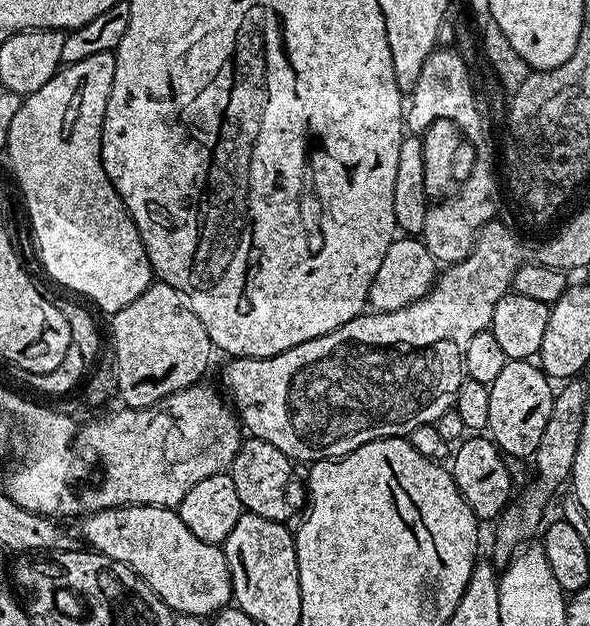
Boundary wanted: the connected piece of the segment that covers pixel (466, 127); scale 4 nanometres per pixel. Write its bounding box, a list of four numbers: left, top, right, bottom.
[406,49,484,143]

